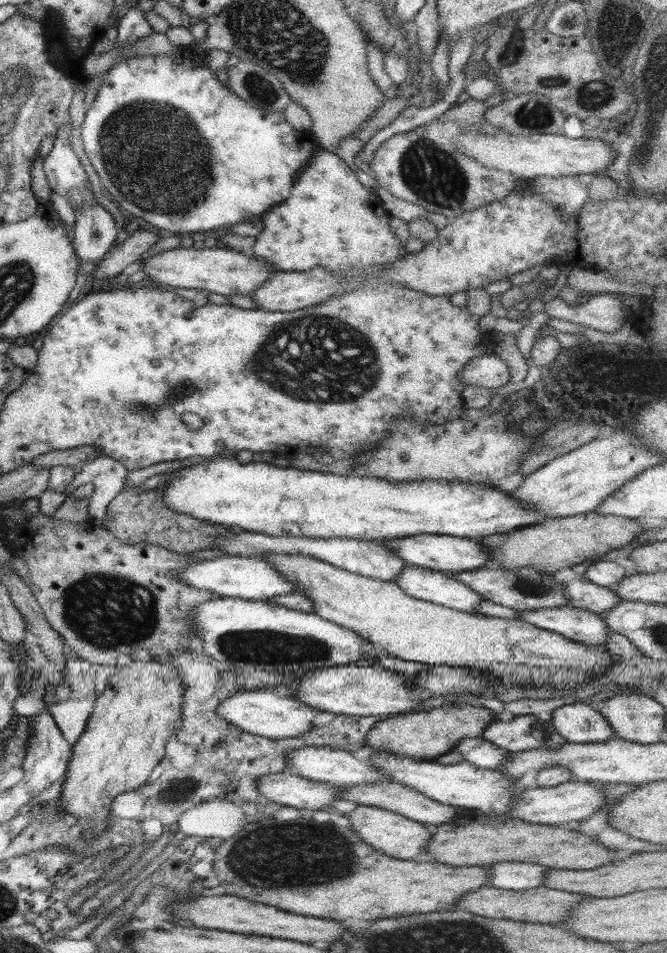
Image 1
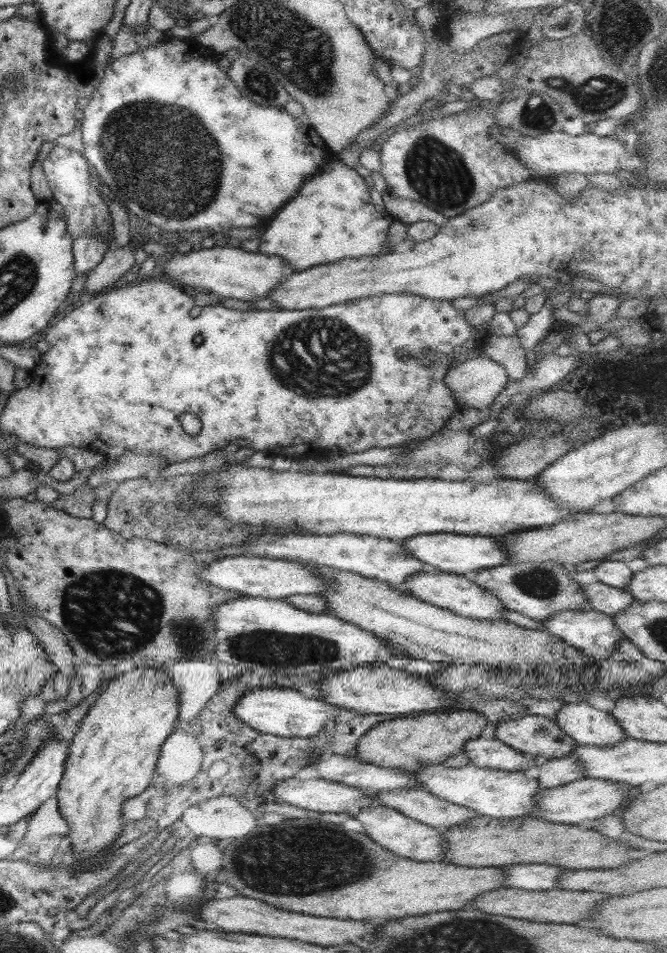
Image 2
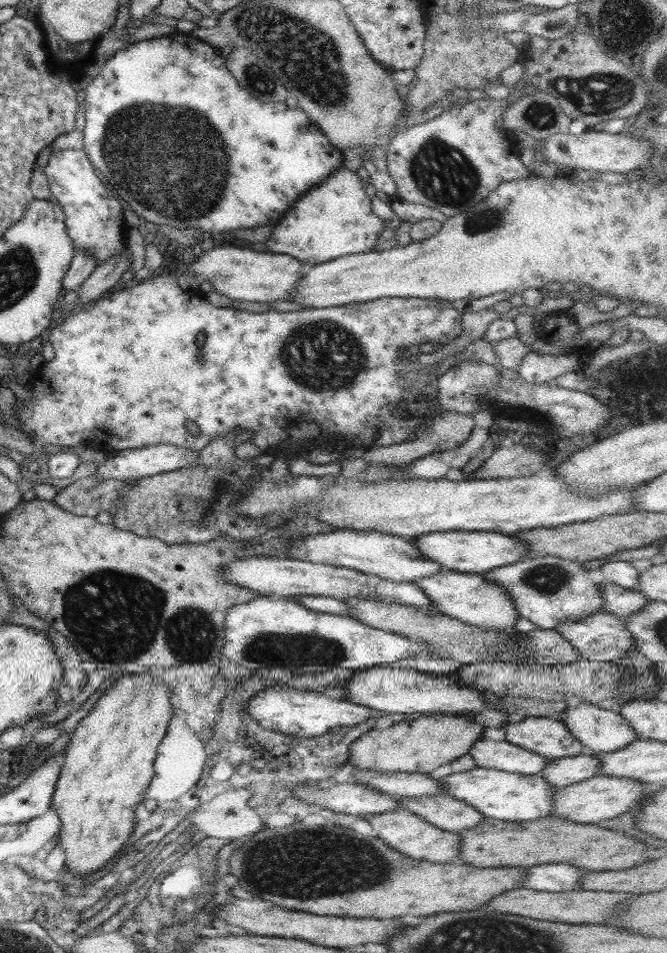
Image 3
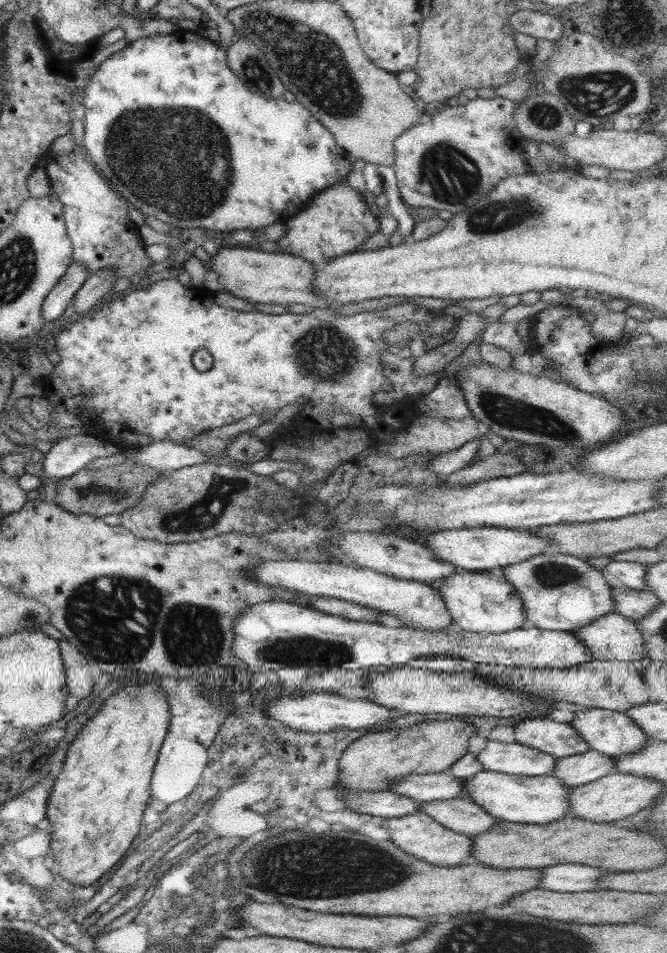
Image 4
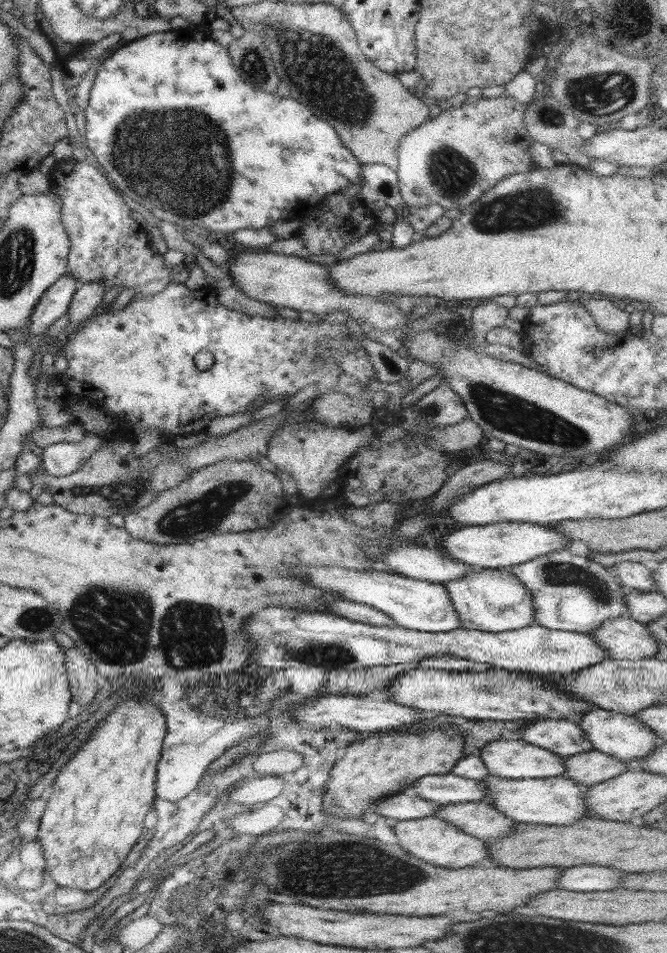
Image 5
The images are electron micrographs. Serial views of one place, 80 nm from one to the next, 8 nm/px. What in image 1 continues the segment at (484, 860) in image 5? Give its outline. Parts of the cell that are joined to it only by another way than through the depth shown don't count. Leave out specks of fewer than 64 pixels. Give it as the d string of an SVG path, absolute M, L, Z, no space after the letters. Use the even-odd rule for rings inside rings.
M364 806L355 807L349 815L355 833L372 848L399 859L425 858L425 846L432 836L432 827L410 820L406 816L390 812L383 808Z

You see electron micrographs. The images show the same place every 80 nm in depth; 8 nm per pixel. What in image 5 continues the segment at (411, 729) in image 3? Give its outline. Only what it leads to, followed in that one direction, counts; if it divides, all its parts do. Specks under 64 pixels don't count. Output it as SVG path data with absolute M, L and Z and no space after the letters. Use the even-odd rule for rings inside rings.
M435 725L430 729L412 729L406 733L386 732L373 734L372 736L354 741L347 746L345 756L336 760L331 770L331 777L325 784L325 794L333 798L334 807L322 810L325 815L333 819L359 817L362 813L370 811L369 808L380 798L390 796L392 793L408 791L416 779L431 774L450 773L453 766L463 758L462 748L465 746L463 732L456 725Z

